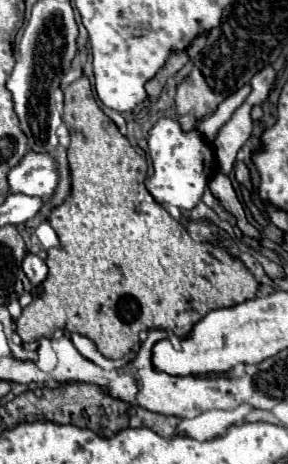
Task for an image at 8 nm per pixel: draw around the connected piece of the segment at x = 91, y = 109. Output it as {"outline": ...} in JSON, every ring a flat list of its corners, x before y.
{"outline":[[84,75,64,91,62,119,70,131,68,163,72,193,64,205,52,209,48,219,60,239,60,247,48,249,48,279,16,321,16,333,24,343,40,341,40,337,52,339,54,331,60,329,92,339,106,359,120,359,132,351,138,343,138,333,144,329,166,329,186,337,192,325,208,311,256,297,258,281,242,261,232,259,224,249,212,243,196,243,190,233,150,197,144,187,148,169,144,153,132,147,102,113]]}

